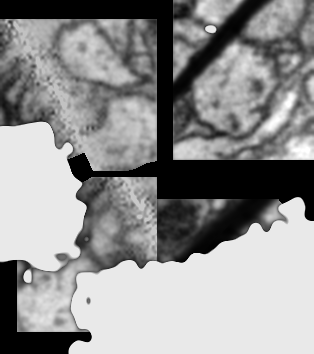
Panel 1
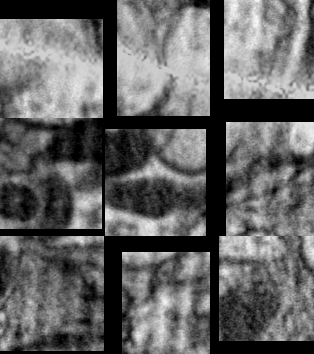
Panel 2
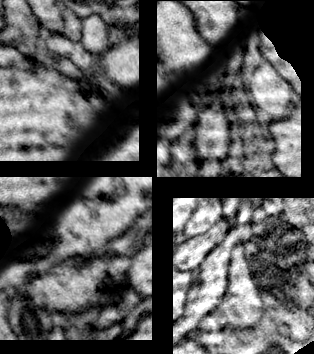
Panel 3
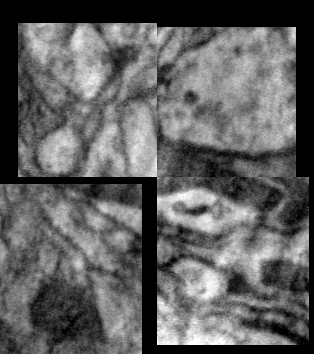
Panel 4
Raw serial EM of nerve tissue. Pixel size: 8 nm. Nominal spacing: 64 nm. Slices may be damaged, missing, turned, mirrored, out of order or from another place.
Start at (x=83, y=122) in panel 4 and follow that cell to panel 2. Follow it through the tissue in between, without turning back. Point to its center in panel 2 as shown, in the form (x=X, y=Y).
(x=260, y=141)

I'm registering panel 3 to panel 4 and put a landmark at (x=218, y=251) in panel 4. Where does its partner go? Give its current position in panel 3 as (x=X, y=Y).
(x=117, y=253)

